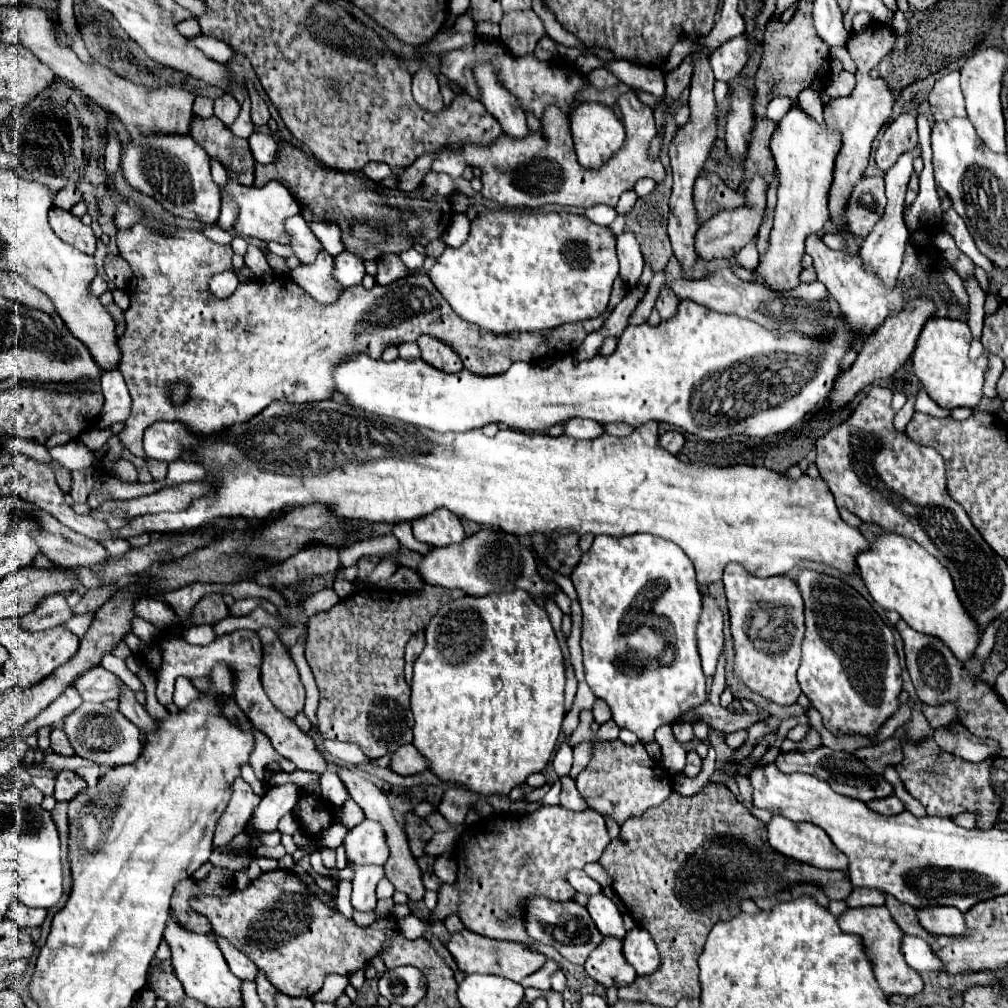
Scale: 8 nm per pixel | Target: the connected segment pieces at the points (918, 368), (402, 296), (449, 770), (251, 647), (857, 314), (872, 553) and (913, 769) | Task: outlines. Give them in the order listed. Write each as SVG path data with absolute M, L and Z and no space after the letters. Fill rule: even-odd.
M931 318L923 326L917 346L911 354L913 372L923 390L941 408L975 408L983 396L983 376L987 370L987 356L977 360L969 358L971 330L965 322L953 318Z
M137 224L133 226L131 230L127 232L117 232L117 248L119 248L119 254L123 260L129 262L131 270L133 270L133 276L131 276L131 282L127 286L127 292L129 292L129 298L131 298L131 304L125 312L125 322L127 322L127 330L125 334L119 338L119 346L123 348L123 362L119 366L125 382L127 382L127 388L129 388L129 394L131 394L131 414L125 422L125 430L119 432L119 438L123 442L123 446L133 454L133 456L139 456L145 460L147 464L147 470L151 472L153 480L163 480L167 476L167 464L161 464L157 460L147 460L147 456L143 456L143 444L141 444L141 436L145 432L145 428L149 424L153 424L155 420L163 420L163 422L181 422L187 430L191 432L199 432L199 434L215 434L215 432L223 432L223 428L229 428L231 424L239 424L239 422L245 422L247 418L251 420L253 416L257 416L263 408L267 408L271 402L319 402L319 400L327 400L333 396L333 392L337 390L335 388L335 382L333 382L333 376L331 376L331 368L335 368L335 364L339 364L339 360L343 360L343 356L355 356L355 352L367 352L367 356L371 356L373 360L379 358L379 354L383 354L383 350L393 344L393 346L399 346L403 342L415 342L421 334L429 334L429 336L435 336L437 340L443 340L445 344L451 344L451 348L455 348L455 352L459 354L461 362L463 362L463 368L477 374L477 376L495 376L495 374L503 374L507 372L507 366L511 366L513 362L517 360L533 360L537 356L543 356L543 354L571 354L571 350L577 350L579 344L585 340L587 334L591 334L593 330L601 328L603 322L607 320L607 316L613 312L613 308L619 304L619 300L625 296L625 284L615 278L613 282L613 292L611 292L611 300L609 300L609 306L607 306L607 312L595 320L587 320L587 322L573 322L573 324L565 324L565 326L559 326L559 328L553 328L553 330L547 330L545 334L543 332L535 332L535 334L507 334L507 336L497 336L493 332L483 332L477 324L471 324L467 320L461 320L461 316L457 316L457 312L447 304L447 300L439 294L439 290L433 286L433 282L427 278L427 276L405 276L401 280L395 280L393 284L387 284L387 286L379 286L375 284L371 290L365 290L361 284L355 286L355 288L347 288L341 298L333 304L333 306L323 306L319 304L315 298L311 298L309 294L305 294L295 282L291 282L291 278L275 278L273 282L253 282L253 284L241 284L235 294L231 298L217 298L209 292L209 281L215 273L221 273L227 270L227 267L232 267L232 257L234 252L231 245L221 245L211 242L205 234L201 232L195 232L195 230L175 230L175 236L171 238L163 238L159 236L157 232L153 232L151 228L147 228L145 224ZM175 380L189 380L191 384L191 396L185 404L177 406L171 402L169 398L169 386L171 382Z
M515 590L515 592L505 592L505 594L489 594L483 598L473 598L473 596L463 596L459 600L453 600L451 604L443 606L435 618L427 626L427 644L421 656L415 660L413 666L413 680L411 680L411 712L415 718L413 724L413 746L425 756L427 768L441 780L441 782L451 782L455 786L467 788L469 792L477 794L503 794L507 796L515 786L525 784L529 774L541 772L547 762L553 756L559 732L561 732L561 722L565 716L563 710L563 690L565 690L565 670L563 670L563 654L559 648L559 640L553 632L553 626L549 622L549 616L545 608L535 602L527 592Z
M235 630L231 634L215 638L209 646L191 646L191 644L183 642L179 636L169 636L169 638L163 638L161 648L159 646L147 648L143 652L143 660L149 666L155 668L157 676L156 696L163 706L173 701L173 694L171 692L173 692L175 680L179 676L185 676L185 678L191 678L191 680L193 678L207 678L215 664L225 662L235 672L235 692L239 692L239 706L243 708L245 716L255 724L255 728L259 728L259 732L263 732L269 738L273 748L283 758L293 760L297 764L297 768L325 772L327 762L315 750L313 740L305 732L301 732L295 726L293 720L281 716L279 710L275 710L275 706L271 704L271 700L263 692L263 686L261 686L261 680L259 680L261 640L259 640L257 632L253 632L253 630Z
M811 234L807 238L807 254L813 256L813 266L817 270L817 280L827 286L831 296L839 302L841 314L851 324L851 332L859 332L861 340L865 340L869 334L873 334L887 316L893 316L903 308L903 298L901 298L901 288L887 288L879 282L879 278L863 268L861 256L851 256L847 252L835 252L829 250L817 234Z
M887 532L871 542L871 550L859 554L857 566L869 594L881 608L899 612L899 616L917 632L927 632L929 636L943 640L957 660L967 662L973 658L979 644L979 628L975 628L975 620L967 616L947 568L943 568L925 548L913 540Z
M933 738L921 742L917 746L909 744L905 740L903 742L903 754L905 754L905 758L895 768L899 772L901 782L905 784L907 792L925 806L927 816L953 818L961 812L973 812L973 814L979 814L975 828L987 830L987 828L995 826L997 814L999 814L1001 806L1005 804L1005 800L1001 796L997 796L991 788L989 770L991 770L993 760L985 760L985 762L979 762L979 764L965 762L957 756L951 756L951 754L943 752L935 744Z

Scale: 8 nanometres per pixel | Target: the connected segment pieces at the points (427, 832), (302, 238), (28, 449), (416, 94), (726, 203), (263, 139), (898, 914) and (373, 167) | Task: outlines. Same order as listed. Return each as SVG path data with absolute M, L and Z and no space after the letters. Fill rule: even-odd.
M405 814L405 834L409 838L409 850L415 858L423 856L425 844L431 840L433 830L423 818L417 818L415 814Z
M293 216L291 220L287 220L287 230L291 236L291 248L295 256L301 260L301 264L315 262L323 246L319 244L319 240L315 240L315 234L311 234L303 216Z
M5 436L5 444L7 444L7 448L11 448L11 450L15 450L15 452L21 452L21 454L25 454L25 456L29 456L29 458L35 458L37 462L51 464L51 460L53 460L43 444L19 440L19 438L13 438L13 436Z
M425 66L413 76L413 98L427 112L443 110L443 98L439 92L437 76L431 74Z
M715 174L701 176L695 180L693 188L695 212L699 216L699 226L705 224L719 208L739 208L745 206L747 200L741 193L727 188L723 180Z
M253 132L249 136L249 148L253 152L253 158L259 164L271 164L275 160L275 152L277 152L277 144L269 134L263 132Z
M885 894L885 906L887 910L891 912L891 916L895 918L895 922L899 924L899 928L905 932L905 934L911 934L911 936L919 936L927 942L931 942L935 936L929 934L917 920L917 912L915 908L911 908L909 904L899 904L893 896L887 896Z
M371 162L371 164L367 164L367 168L363 168L363 174L375 182L381 182L383 178L393 174L393 168L383 162Z

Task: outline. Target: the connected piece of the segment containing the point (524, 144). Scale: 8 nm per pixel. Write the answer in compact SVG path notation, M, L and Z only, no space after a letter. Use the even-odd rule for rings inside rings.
M633 90L621 94L616 101L621 106L623 125L626 130L625 144L621 146L619 154L615 154L605 166L597 170L587 170L577 162L571 128L567 116L549 106L541 120L541 132L529 132L525 138L511 138L501 134L499 140L491 146L471 146L465 144L461 152L441 152L435 156L431 170L445 172L453 178L462 176L466 167L481 168L481 194L487 200L499 202L507 208L541 208L545 204L559 204L559 206L579 206L591 208L597 204L615 206L619 196L625 190L631 190L639 178L653 178L661 182L665 178L665 170L659 160L651 160L647 150L651 140L657 136L657 126L653 118L653 108L643 104Z

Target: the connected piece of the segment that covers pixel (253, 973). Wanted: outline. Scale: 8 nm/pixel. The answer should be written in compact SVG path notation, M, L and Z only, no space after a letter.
M215 938L215 940L217 940L217 944L219 944L219 948L221 948L221 952L223 952L225 960L227 960L227 964L229 964L231 972L233 972L237 978L241 978L241 980L251 980L251 982L255 982L259 968L257 968L243 952L239 952L237 948L231 948L231 944L229 944L225 938L221 938L221 940Z

